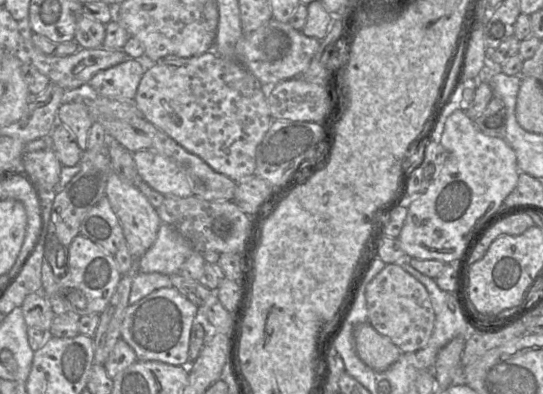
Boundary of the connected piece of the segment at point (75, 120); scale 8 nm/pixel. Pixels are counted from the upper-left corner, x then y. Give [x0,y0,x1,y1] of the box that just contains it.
[58,102,93,151]

